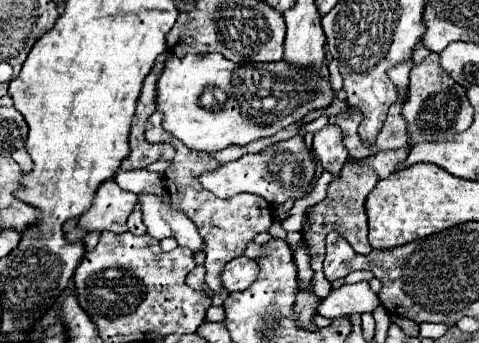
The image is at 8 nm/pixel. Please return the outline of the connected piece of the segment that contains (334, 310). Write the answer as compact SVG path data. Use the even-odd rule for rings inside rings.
M359 281L353 285L343 285L333 289L329 297L325 297L319 305L319 315L335 319L355 313L371 313L379 305L379 297L369 289L367 281Z

